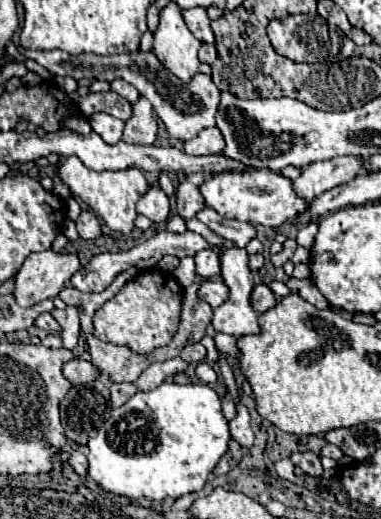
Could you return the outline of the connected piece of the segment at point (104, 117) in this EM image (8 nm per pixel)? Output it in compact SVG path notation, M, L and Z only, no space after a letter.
M95 113L89 117L89 123L93 127L95 133L101 135L101 139L105 139L105 143L119 143L123 137L123 129L125 123L121 119L115 119L107 113Z

